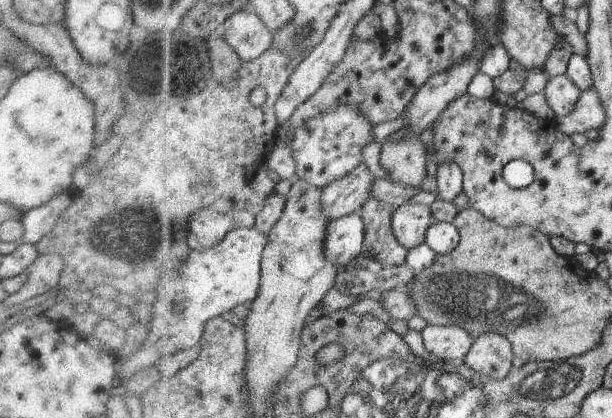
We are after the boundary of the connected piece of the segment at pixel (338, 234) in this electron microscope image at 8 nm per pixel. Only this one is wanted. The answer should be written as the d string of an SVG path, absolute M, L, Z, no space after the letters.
M361 212L345 216L329 224L325 250L327 258L339 268L347 270L361 255L367 238L367 224Z

